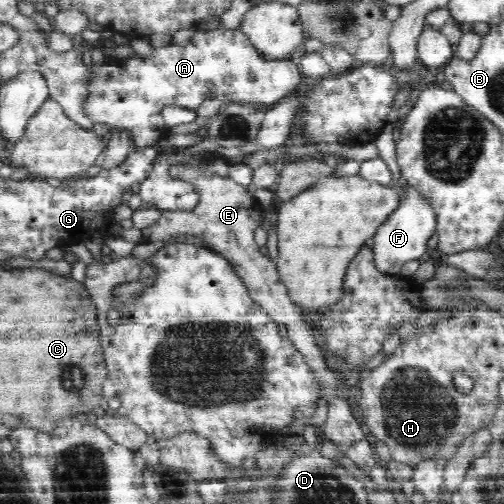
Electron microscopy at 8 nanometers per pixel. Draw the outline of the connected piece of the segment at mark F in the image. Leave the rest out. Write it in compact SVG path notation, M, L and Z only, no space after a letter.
M395 185L392 186L400 197L400 204L378 227L370 243L378 272L388 275L399 274L404 263L419 259L426 252L427 242L435 233L437 225L436 213L415 188L406 186L402 192L399 192Z

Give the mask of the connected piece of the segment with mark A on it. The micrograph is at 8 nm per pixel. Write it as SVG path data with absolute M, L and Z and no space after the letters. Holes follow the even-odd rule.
M197 29L192 39L185 46L162 46L146 58L131 57L123 61L93 65L88 70L85 84L88 88L88 98L84 102L84 113L92 123L100 122L114 129L126 129L131 132L134 150L144 150L148 146L155 146L162 138L170 134L161 115L165 106L181 106L184 108L198 108L206 97L218 97L225 103L260 102L260 104L274 104L290 94L298 84L305 84L299 64L292 58L268 59L250 43L241 30L202 31ZM93 72L92 82L88 82L89 73Z

